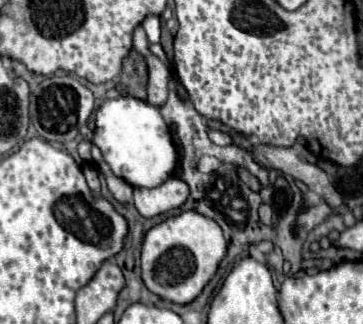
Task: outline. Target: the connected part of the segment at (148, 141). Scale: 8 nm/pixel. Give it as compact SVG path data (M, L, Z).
M131 95L103 101L95 113L93 143L101 149L113 173L133 187L157 187L171 177L177 165L177 151L163 115L155 105Z

